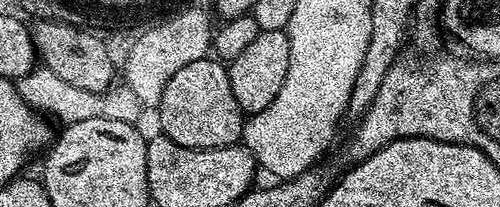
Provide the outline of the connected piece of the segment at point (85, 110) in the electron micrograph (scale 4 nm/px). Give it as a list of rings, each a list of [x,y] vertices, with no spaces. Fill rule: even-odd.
[[[39,66],[21,77],[16,83],[19,94],[29,106],[37,112],[54,116],[63,124],[82,122],[85,119],[108,118],[117,119],[119,122],[130,122],[135,124],[144,108],[139,103],[134,91],[125,83],[116,83],[105,92],[92,92],[79,90],[70,83],[63,82],[54,72]]]

